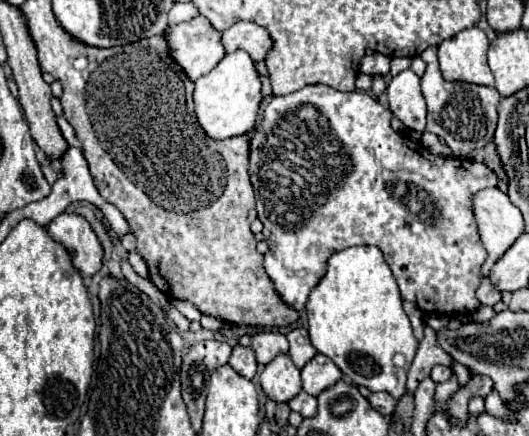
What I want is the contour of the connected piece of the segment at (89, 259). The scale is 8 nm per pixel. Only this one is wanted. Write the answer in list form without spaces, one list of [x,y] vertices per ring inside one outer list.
[[[60,213],[46,227],[48,235],[72,257],[72,265],[82,277],[92,277],[102,267],[102,245],[90,223],[76,213]]]

